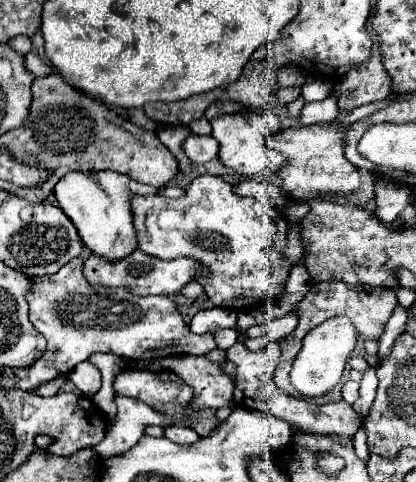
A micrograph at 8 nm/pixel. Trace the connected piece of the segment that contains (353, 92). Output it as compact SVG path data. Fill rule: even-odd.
M379 45L373 46L370 61L364 67L356 67L348 71L348 75L334 83L332 93L338 99L340 111L352 111L360 105L386 99L390 95L392 81L382 69Z

